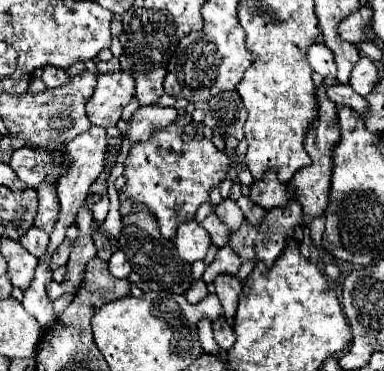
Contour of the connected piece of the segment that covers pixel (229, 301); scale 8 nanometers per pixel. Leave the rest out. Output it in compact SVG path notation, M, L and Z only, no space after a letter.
M219 275L219 279L215 279L215 289L217 289L217 297L223 305L223 313L225 319L229 323L233 323L235 311L237 311L237 303L239 303L239 295L243 291L243 285L239 279L231 277L231 275Z

